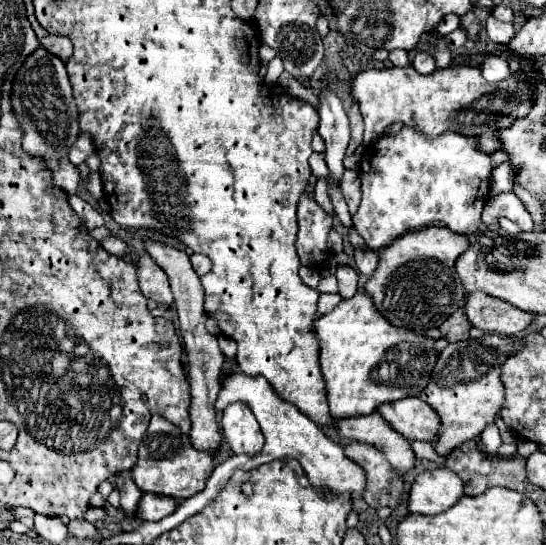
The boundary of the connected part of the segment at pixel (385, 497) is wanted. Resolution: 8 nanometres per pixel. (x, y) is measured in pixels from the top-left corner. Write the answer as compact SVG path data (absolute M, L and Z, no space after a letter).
M348 440L344 454L356 462L366 474L364 500L368 506L388 506L396 508L402 496L402 476L390 466L386 456L370 446L356 440Z

